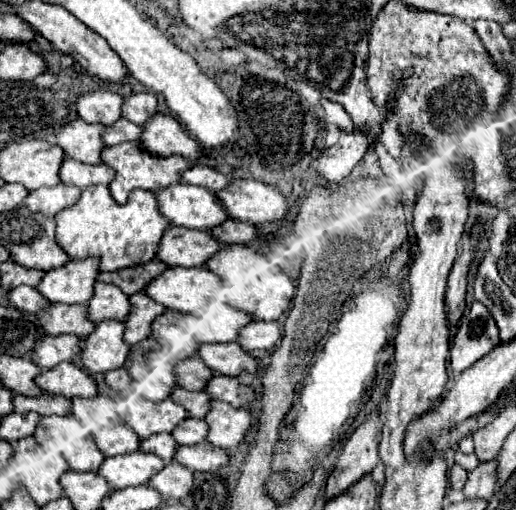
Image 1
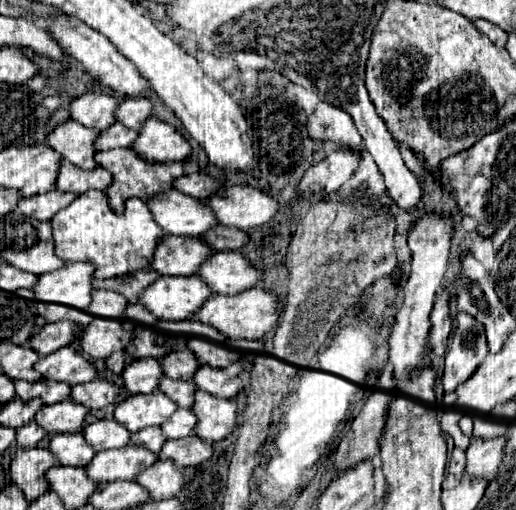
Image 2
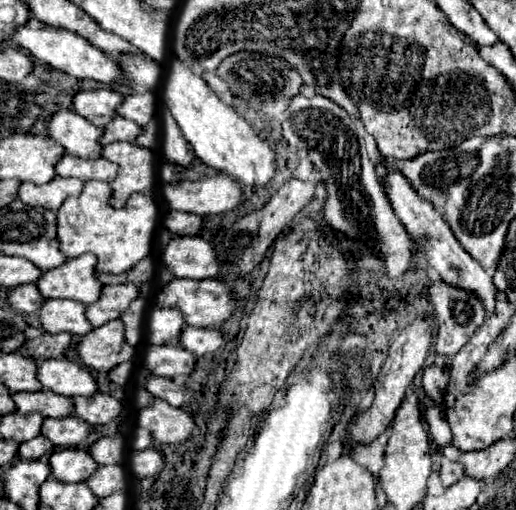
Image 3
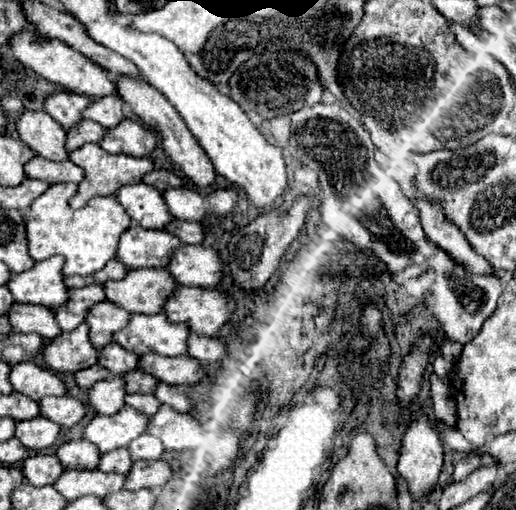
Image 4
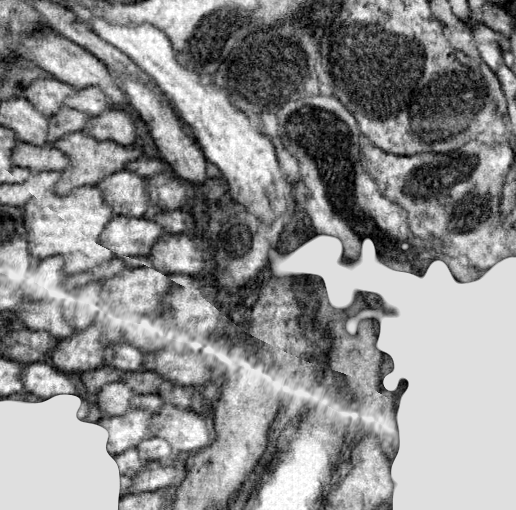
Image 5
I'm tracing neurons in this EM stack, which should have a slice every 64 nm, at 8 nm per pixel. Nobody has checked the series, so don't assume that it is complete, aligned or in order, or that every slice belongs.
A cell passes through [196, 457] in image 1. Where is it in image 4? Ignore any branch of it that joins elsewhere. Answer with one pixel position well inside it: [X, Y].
[145, 475]

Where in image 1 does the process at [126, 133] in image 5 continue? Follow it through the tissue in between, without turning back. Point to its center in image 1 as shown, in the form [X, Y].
[164, 137]

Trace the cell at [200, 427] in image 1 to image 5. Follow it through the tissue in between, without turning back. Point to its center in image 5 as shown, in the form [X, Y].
[150, 449]

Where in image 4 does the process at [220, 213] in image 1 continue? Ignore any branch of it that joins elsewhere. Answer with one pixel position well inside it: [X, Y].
[144, 205]

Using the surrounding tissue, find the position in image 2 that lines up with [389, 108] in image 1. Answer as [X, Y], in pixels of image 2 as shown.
[394, 110]

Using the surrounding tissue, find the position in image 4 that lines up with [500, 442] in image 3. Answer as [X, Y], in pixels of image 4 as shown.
[513, 437]

